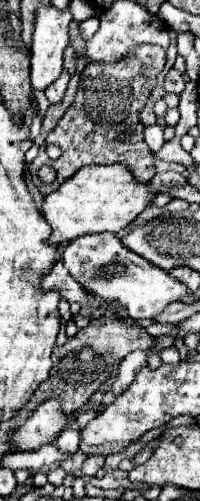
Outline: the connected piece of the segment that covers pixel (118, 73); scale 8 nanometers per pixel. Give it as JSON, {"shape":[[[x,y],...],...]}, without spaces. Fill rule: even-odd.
{"shape":[[[139,45],[135,47],[133,55],[119,61],[117,65],[97,65],[89,63],[79,81],[79,91],[75,95],[75,101],[65,111],[65,115],[59,119],[57,127],[47,135],[47,145],[59,145],[61,157],[49,159],[45,145],[39,149],[39,155],[33,163],[29,163],[29,173],[37,189],[47,195],[59,187],[59,177],[69,179],[73,173],[77,173],[85,165],[115,165],[123,163],[129,167],[133,177],[141,183],[149,183],[155,175],[153,165],[153,151],[147,147],[143,139],[143,123],[139,121],[139,113],[145,107],[147,99],[151,97],[151,91],[155,89],[155,79],[161,73],[161,69],[167,63],[167,57],[163,61],[165,49],[157,45]],[[125,131],[131,133],[129,139],[119,139]],[[41,165],[53,165],[57,169],[57,179],[51,185],[45,185],[37,179],[37,169]]]}

